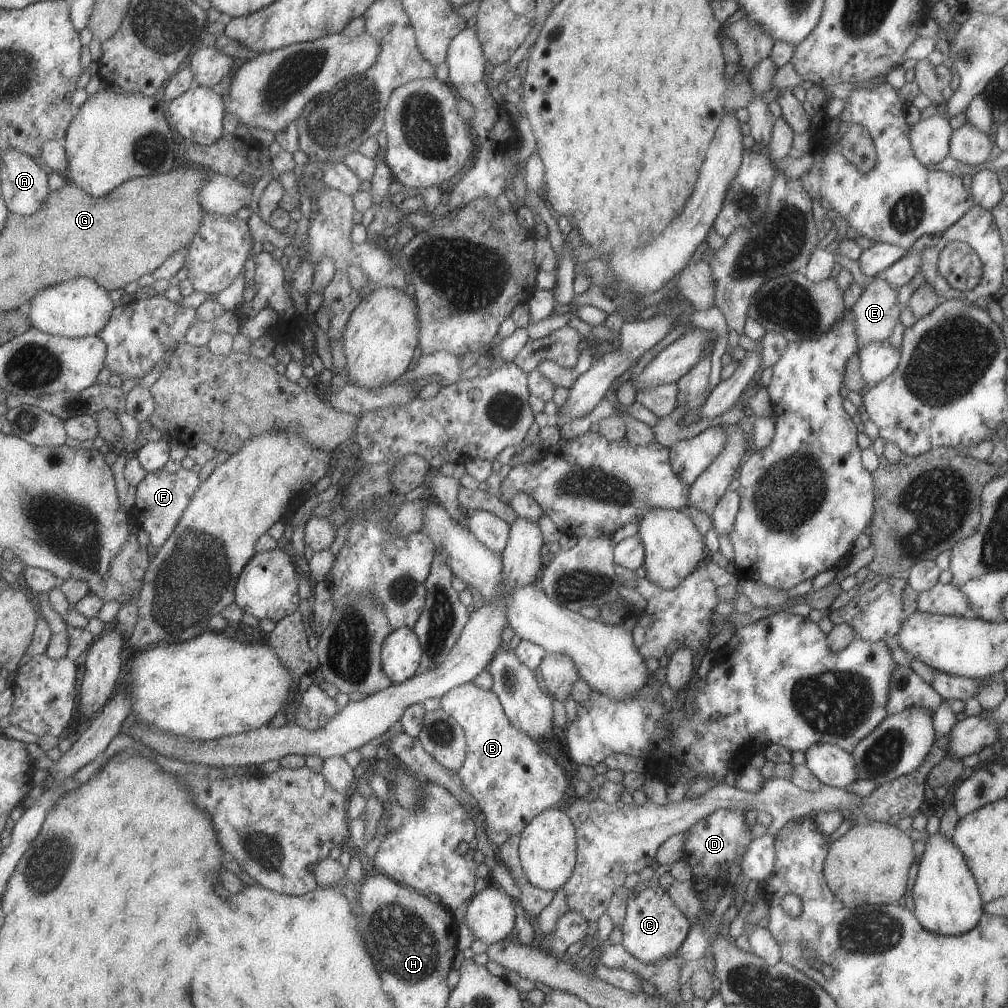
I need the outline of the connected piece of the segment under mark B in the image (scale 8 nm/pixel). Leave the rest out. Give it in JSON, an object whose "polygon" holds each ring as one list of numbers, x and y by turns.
{"polygon":[[469,681,444,692,440,698,439,708,453,717,464,730,466,738,466,755,464,763,458,770,458,777,469,794,477,801,483,814,483,827,486,838,495,848,500,847,507,838,518,835,542,810,551,809,559,804,567,790,567,774,545,750,539,747,527,734,518,731,507,719,497,695,491,689,477,687]]}

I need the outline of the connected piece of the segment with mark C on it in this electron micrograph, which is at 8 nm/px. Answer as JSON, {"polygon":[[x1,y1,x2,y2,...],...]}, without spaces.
{"polygon":[[659,885,632,890,626,898,626,915,618,931,618,941,627,952,644,963,654,963,669,955,686,939,690,929,688,919,673,904,671,897]]}

